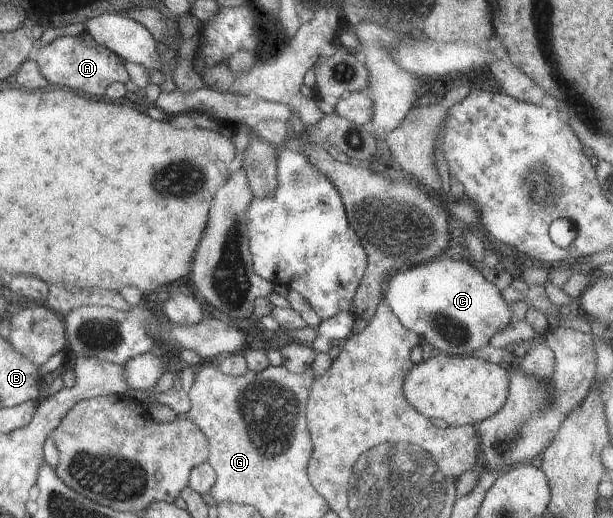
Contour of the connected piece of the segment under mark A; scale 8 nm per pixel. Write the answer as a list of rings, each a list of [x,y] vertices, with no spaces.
[[[85,31],[74,35],[67,33],[65,36],[57,37],[45,47],[37,45],[36,48],[30,59],[38,63],[41,73],[50,84],[67,86],[75,92],[83,91],[85,96],[94,99],[104,99],[105,90],[111,84],[125,84],[129,81],[124,59],[95,43],[91,35]]]

